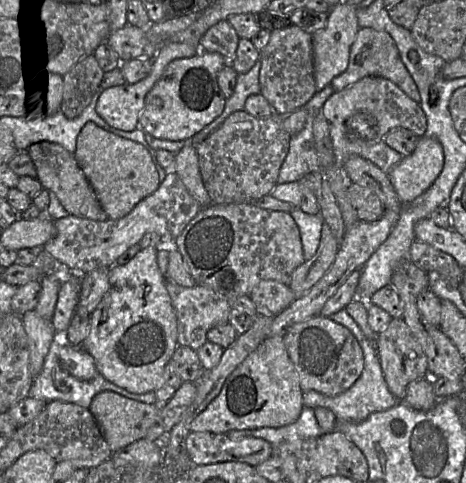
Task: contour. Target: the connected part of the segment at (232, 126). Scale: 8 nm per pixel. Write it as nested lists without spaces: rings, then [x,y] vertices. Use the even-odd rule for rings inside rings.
[[[245,110],[235,111],[205,140],[194,146],[202,180],[212,203],[257,201],[272,192],[278,183],[291,138],[282,127],[282,119],[277,114],[258,118]]]

